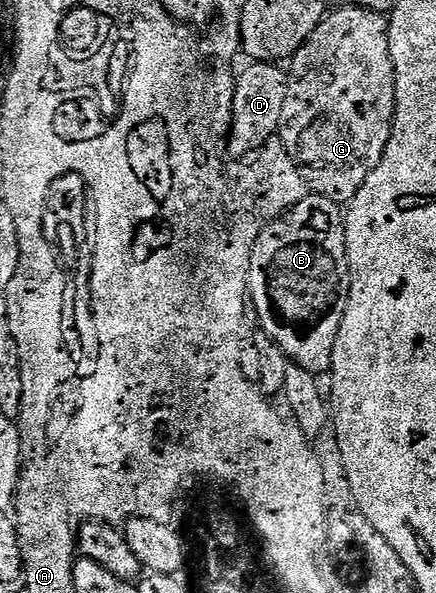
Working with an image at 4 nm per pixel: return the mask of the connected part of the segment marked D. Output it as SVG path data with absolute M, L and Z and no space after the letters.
M257 61L250 64L244 72L238 77L237 92L233 100L232 125L229 130L227 149L232 152L233 157L242 158L246 155L259 151L273 136L272 135L280 126L290 94L290 78L281 69L281 65L274 62Z

